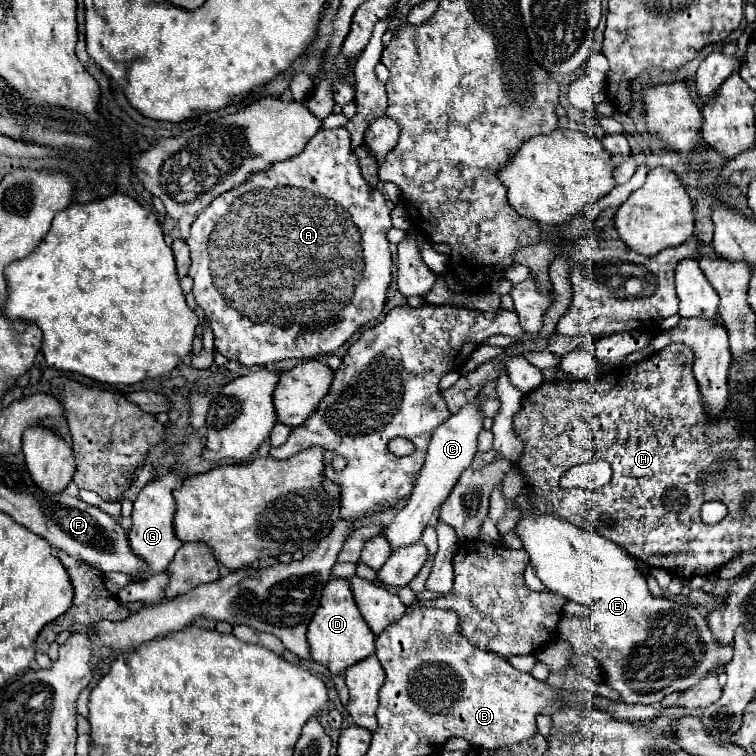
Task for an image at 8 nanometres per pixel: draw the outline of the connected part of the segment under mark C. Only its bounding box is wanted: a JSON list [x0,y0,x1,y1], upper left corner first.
[384,392,486,550]

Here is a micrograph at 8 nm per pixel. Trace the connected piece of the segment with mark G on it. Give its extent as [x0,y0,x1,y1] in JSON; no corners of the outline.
[128,470,186,572]

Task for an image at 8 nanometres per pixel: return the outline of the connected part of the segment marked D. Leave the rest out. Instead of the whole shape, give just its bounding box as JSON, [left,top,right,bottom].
[308,576,376,674]

